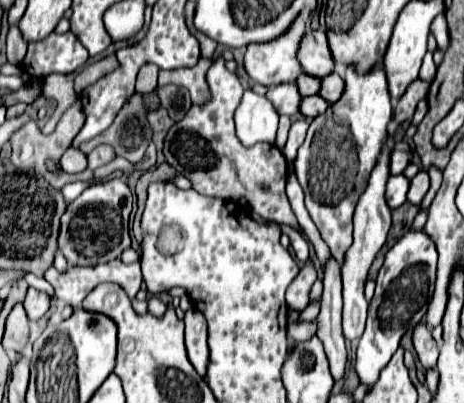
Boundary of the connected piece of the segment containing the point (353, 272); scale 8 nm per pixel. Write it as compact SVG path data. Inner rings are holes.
M392 141L384 147L378 165L374 167L370 181L368 181L368 189L364 191L364 195L358 201L356 213L354 213L354 243L350 245L350 249L344 253L344 261L342 261L342 295L344 295L344 311L342 311L342 329L344 329L344 337L346 341L358 339L362 335L364 323L366 323L366 311L368 311L368 301L364 299L364 283L368 277L368 269L376 257L376 253L382 249L388 229L390 229L390 209L386 205L386 181L390 177L388 173L388 157L390 157L390 145Z

